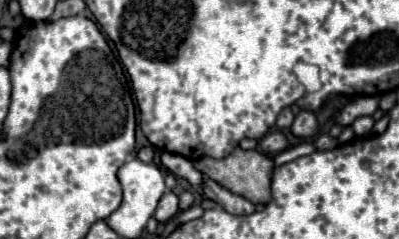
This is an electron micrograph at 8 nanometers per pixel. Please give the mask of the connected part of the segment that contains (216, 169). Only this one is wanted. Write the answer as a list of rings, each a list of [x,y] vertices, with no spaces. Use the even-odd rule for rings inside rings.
[[[235,148],[229,156],[221,158],[221,160],[215,160],[215,158],[201,158],[201,160],[195,160],[193,166],[209,176],[211,180],[219,182],[221,186],[225,186],[227,190],[251,200],[253,204],[269,204],[271,202],[271,172],[275,168],[275,162],[273,158],[269,158],[267,154],[259,152],[259,150],[241,150],[241,148]]]

